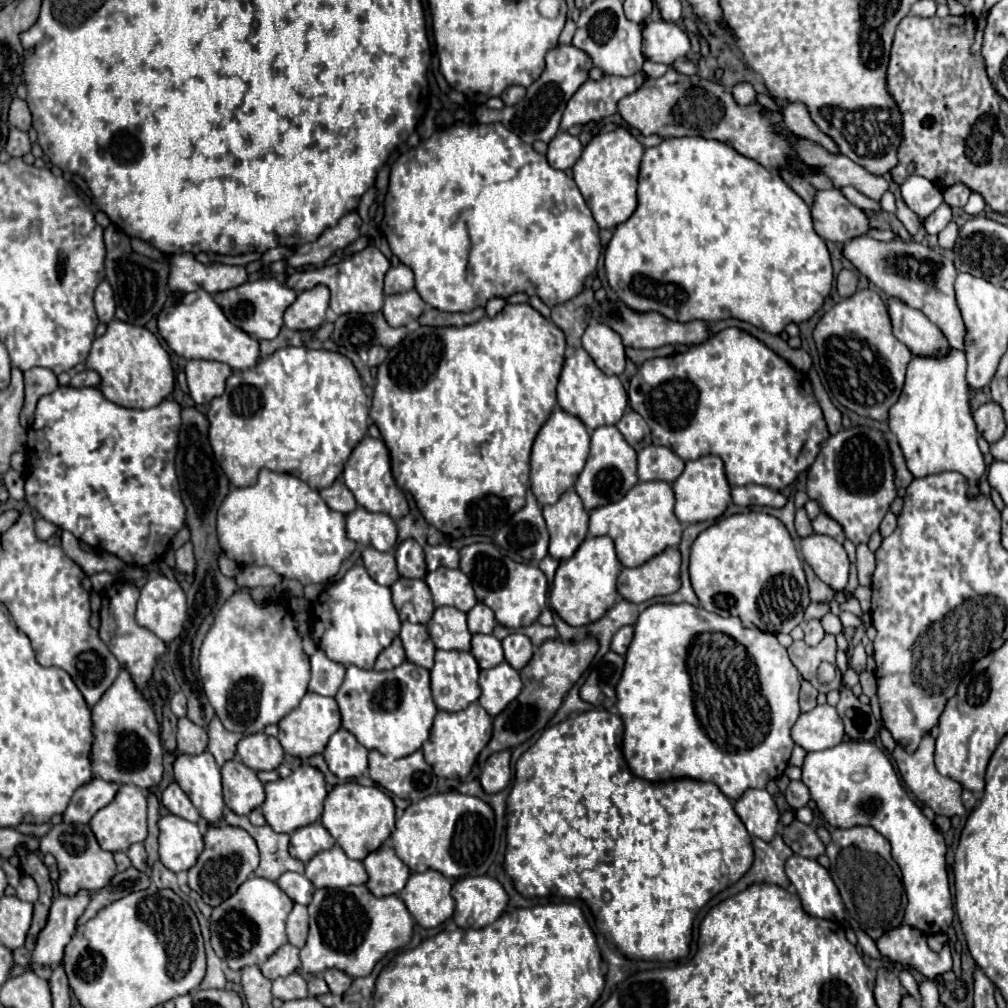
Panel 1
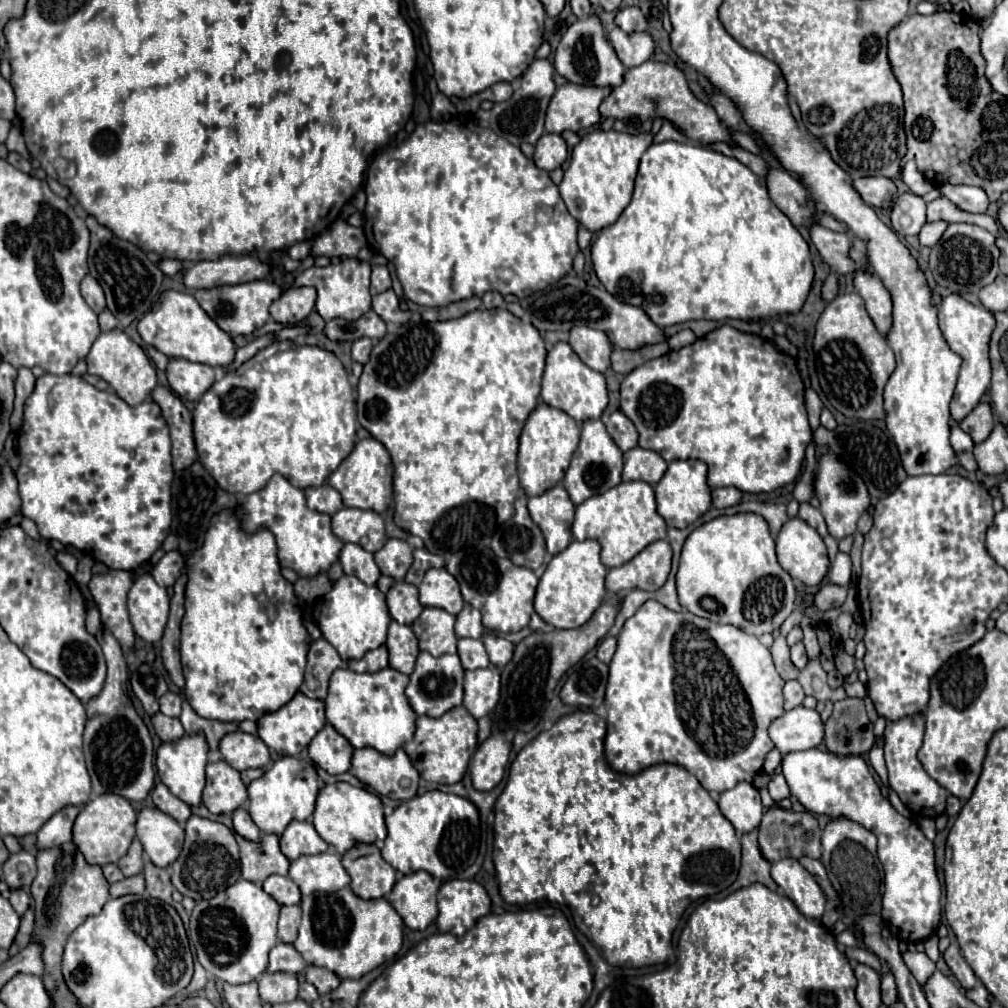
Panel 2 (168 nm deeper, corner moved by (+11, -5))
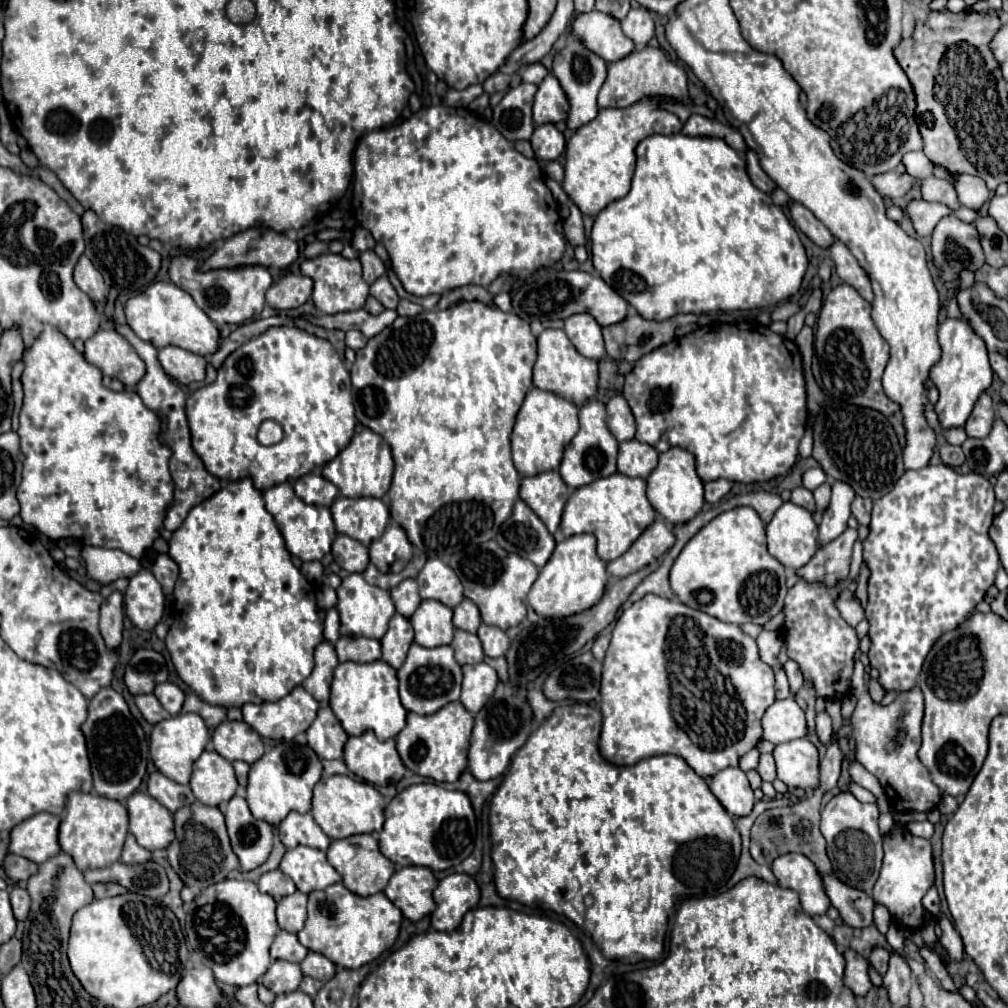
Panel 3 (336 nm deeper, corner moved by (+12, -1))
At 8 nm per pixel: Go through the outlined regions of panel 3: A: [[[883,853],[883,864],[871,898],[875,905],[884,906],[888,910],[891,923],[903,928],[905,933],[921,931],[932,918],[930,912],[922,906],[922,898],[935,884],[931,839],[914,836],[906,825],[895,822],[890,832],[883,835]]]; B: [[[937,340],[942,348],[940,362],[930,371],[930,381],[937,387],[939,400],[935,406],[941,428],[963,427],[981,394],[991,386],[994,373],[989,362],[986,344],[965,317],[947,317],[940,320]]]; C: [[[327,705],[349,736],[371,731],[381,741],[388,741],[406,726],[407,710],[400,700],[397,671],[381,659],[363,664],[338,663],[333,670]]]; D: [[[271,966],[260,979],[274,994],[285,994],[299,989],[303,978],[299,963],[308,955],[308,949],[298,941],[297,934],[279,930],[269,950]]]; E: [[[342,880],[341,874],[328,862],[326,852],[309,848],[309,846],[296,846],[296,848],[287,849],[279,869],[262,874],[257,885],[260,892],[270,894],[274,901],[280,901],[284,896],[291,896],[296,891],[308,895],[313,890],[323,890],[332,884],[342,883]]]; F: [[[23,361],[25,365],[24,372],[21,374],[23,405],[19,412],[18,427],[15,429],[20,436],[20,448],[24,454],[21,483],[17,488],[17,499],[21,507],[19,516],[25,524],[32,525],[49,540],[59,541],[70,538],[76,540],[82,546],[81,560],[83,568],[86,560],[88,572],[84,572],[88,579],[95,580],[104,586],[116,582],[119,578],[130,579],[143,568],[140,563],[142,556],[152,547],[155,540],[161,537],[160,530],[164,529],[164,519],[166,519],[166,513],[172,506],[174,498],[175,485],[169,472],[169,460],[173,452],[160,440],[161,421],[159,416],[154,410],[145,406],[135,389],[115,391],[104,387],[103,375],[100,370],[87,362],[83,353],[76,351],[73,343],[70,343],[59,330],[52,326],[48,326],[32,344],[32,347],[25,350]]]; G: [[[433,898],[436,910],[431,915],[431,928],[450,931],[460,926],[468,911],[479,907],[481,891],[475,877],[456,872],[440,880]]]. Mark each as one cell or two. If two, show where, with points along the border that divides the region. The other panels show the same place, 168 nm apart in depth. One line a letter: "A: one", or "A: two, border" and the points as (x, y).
A: one
B: one
C: one
D: two, border (271, 961), (284, 960), (298, 964)
E: two, border (279, 869), (293, 882), (297, 890)
F: two, border (82, 546), (85, 544), (117, 548), (139, 559)
G: one

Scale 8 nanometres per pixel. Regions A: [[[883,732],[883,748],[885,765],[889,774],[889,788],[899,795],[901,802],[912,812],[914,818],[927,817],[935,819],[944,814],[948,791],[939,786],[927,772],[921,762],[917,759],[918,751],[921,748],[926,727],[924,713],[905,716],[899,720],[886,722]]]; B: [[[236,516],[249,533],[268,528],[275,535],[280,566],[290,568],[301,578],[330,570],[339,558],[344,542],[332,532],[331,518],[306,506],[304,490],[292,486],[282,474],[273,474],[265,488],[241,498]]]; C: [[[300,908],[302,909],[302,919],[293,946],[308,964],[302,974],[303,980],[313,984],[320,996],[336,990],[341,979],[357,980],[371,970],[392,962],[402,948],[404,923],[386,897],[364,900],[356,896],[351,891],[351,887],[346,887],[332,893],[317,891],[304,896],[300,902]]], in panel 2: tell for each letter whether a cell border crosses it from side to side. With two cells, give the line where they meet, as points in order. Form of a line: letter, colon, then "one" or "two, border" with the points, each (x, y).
A: one
B: one
C: two, border (308, 965), (320, 965), (330, 969), (340, 979)

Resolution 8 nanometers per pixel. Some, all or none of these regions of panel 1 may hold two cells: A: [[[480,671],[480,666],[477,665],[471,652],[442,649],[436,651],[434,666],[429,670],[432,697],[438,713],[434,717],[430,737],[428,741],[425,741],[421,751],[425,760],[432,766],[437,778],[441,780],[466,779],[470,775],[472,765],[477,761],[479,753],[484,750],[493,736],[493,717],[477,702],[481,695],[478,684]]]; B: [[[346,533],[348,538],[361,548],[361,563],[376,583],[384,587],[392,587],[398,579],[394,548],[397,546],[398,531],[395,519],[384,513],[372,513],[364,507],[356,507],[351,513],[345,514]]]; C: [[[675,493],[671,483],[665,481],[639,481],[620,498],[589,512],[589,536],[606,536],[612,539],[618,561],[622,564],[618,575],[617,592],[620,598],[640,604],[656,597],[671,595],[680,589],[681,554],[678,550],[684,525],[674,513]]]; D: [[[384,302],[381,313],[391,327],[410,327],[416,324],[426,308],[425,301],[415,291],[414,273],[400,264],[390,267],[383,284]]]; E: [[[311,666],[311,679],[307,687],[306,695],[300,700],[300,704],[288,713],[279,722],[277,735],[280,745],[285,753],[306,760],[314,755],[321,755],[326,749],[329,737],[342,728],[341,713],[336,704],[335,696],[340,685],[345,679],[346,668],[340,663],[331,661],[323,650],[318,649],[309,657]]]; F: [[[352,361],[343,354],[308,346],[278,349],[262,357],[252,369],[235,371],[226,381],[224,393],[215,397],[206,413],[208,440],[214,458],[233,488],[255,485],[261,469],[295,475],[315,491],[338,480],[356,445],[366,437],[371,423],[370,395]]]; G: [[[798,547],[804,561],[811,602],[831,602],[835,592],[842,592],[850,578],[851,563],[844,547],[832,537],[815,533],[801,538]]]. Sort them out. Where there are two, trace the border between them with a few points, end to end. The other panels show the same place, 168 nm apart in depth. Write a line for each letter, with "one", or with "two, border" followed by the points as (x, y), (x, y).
A: two, border (476, 702), (471, 702), (463, 709), (457, 711), (438, 710)
B: two, border (361, 548), (363, 546), (371, 546), (381, 551), (389, 549), (393, 551)
C: two, border (677, 548), (668, 546), (638, 566), (623, 567)
D: two, border (414, 289), (399, 292), (385, 296)
E: two, border (307, 692), (310, 691), (334, 697)
F: one
G: two, border (804, 561), (809, 564), (813, 572), (834, 592)

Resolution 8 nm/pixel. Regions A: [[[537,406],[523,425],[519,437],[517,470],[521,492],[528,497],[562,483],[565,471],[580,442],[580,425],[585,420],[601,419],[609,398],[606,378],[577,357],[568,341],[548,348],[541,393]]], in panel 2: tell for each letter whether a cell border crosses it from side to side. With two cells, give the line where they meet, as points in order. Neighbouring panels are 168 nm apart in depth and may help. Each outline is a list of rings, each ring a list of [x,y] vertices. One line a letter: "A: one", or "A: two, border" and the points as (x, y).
A: two, border (541, 401), (562, 409), (580, 424)

